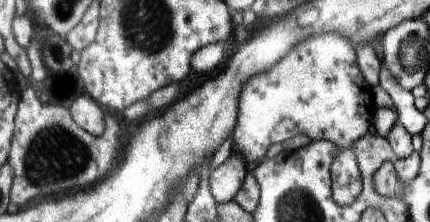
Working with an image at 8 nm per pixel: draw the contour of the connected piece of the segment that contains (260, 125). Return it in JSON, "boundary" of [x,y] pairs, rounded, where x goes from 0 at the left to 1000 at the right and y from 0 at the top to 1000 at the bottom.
{"boundary":[[[791,149],[726,158],[702,212],[684,221],[684,248],[647,284],[637,320],[600,338],[563,419],[563,536],[553,536],[553,590],[544,599],[544,689],[558,689],[581,752],[595,752],[619,716],[628,653],[688,608],[767,635],[791,680],[772,734],[777,905],[786,923],[828,923],[847,851],[828,653],[860,608],[874,491],[865,392],[833,302],[833,221]]]}

